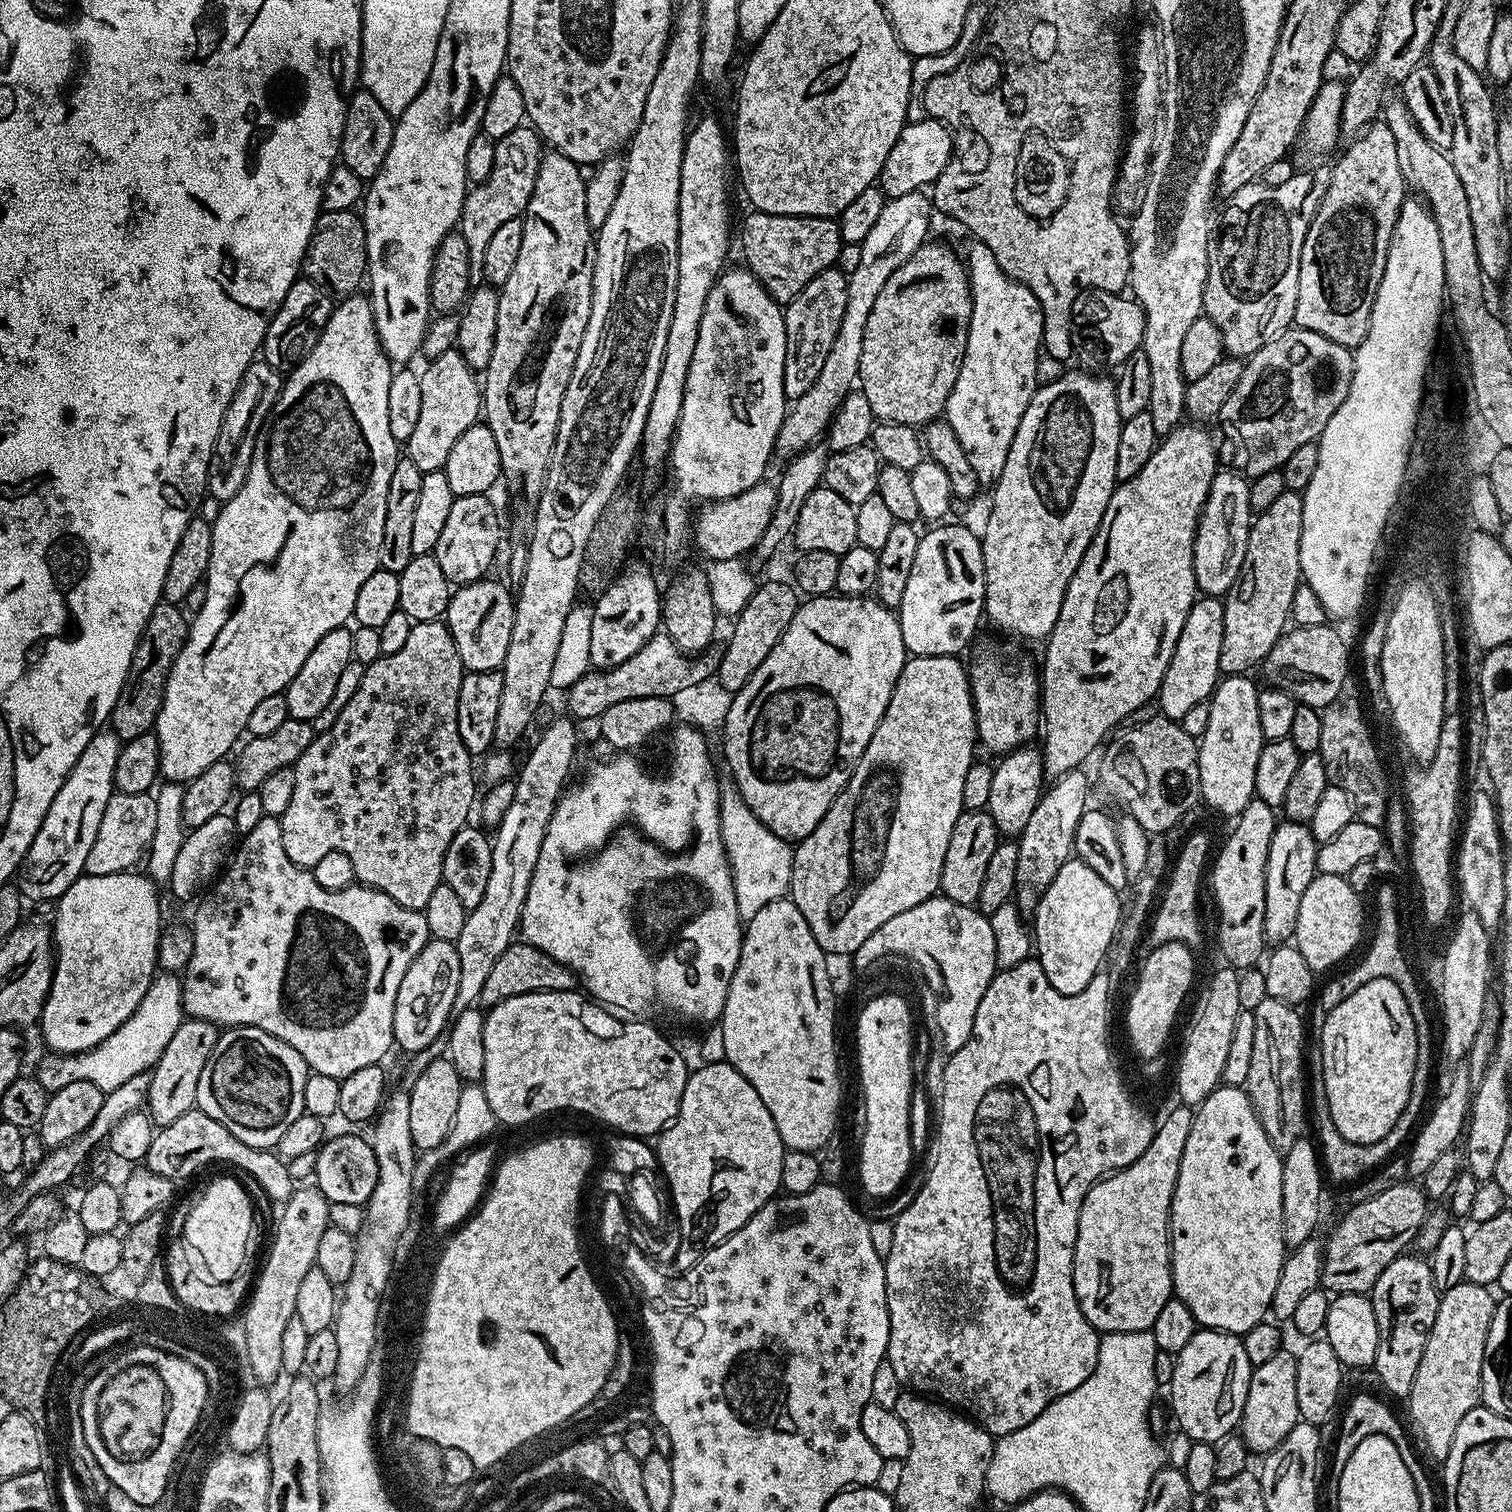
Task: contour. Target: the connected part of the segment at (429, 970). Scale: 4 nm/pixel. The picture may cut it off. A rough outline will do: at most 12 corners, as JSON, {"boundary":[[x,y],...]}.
{"boundary":[[429,939],[410,962],[392,1038],[415,1054],[449,1027],[458,950]]}

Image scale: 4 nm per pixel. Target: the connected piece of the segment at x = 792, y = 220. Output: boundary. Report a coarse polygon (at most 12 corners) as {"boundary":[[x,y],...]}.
{"boundary":[[749,211],[744,260],[787,306],[840,258],[826,216]]}

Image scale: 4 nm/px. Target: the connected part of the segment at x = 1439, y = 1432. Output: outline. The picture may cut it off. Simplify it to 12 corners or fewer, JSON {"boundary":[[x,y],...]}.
{"boundary":[[1442,1293],[1408,1412],[1436,1462],[1481,1403],[1498,1303]]}

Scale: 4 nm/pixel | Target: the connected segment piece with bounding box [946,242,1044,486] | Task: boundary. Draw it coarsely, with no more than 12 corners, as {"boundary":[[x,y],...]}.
{"boundary":[[982,242],[968,341],[950,390],[981,485],[1035,394],[1044,311]]}

